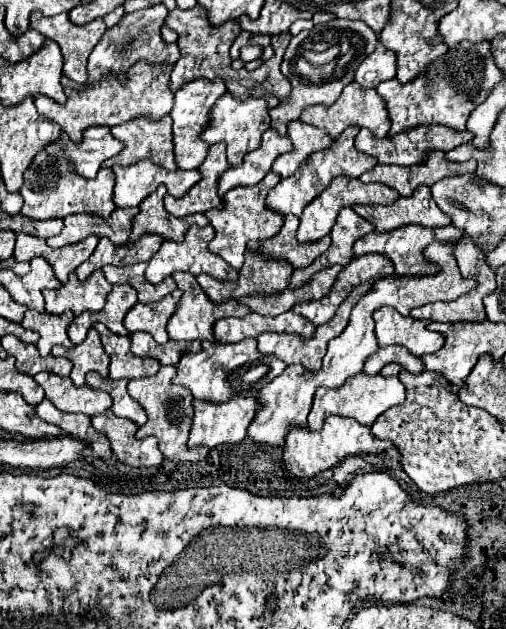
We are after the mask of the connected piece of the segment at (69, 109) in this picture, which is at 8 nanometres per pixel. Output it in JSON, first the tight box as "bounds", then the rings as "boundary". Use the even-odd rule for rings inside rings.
{"bounds":[35,61,173,143],"boundary":[[[139,61],[129,67],[125,73],[125,81],[115,79],[113,73],[105,73],[99,83],[87,83],[81,91],[77,89],[65,89],[67,103],[59,105],[53,99],[47,99],[45,95],[35,95],[35,107],[41,115],[47,119],[55,121],[73,143],[79,143],[83,137],[83,131],[91,125],[119,125],[125,121],[131,121],[135,117],[149,115],[153,119],[161,119],[167,115],[173,107],[173,93],[169,89],[169,73],[171,73],[171,63],[149,63],[149,61]]]}

